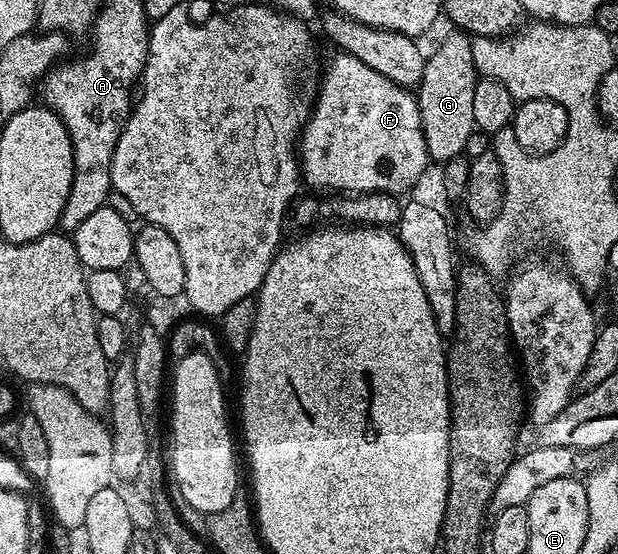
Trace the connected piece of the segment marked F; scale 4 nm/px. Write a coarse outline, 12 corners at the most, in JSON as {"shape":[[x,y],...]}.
{"shape":[[344,51],[300,137],[330,194],[406,192],[418,97]]}

